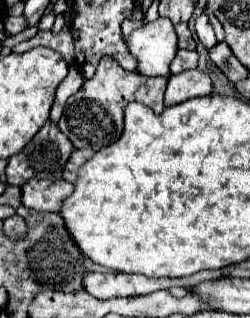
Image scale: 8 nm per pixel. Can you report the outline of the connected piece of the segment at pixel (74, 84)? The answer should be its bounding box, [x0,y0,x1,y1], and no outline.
[50,69,83,124]

